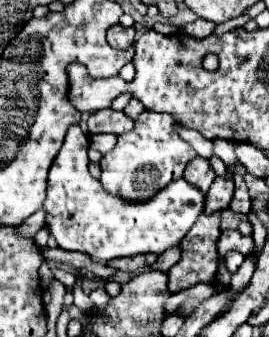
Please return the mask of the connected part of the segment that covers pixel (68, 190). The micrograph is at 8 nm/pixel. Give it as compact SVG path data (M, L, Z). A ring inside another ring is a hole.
M70 126L64 146L48 174L44 228L56 238L58 246L62 250L84 252L96 262L136 254L160 256L162 252L178 246L204 210L204 192L180 178L146 202L128 202L120 196L112 196L88 172L88 148L88 134L84 134L80 126Z

